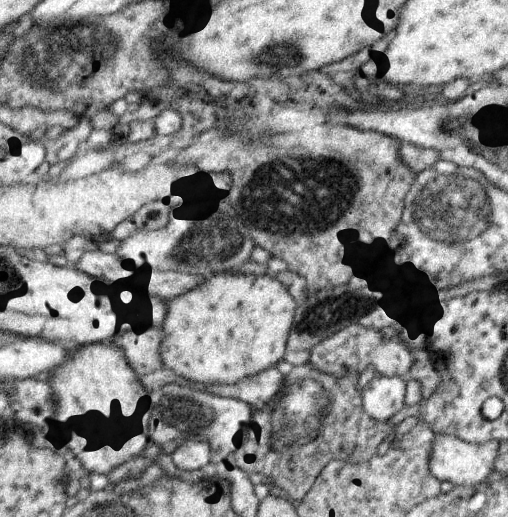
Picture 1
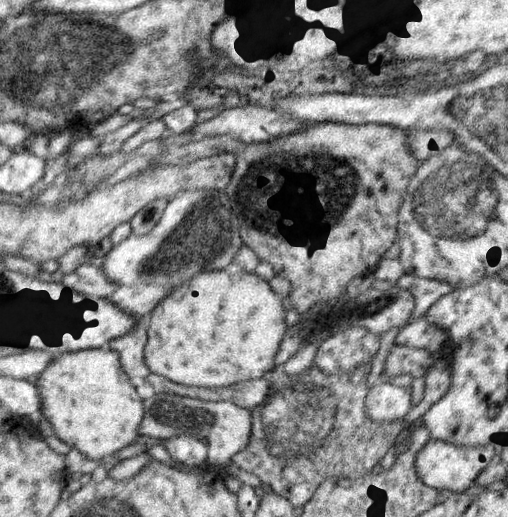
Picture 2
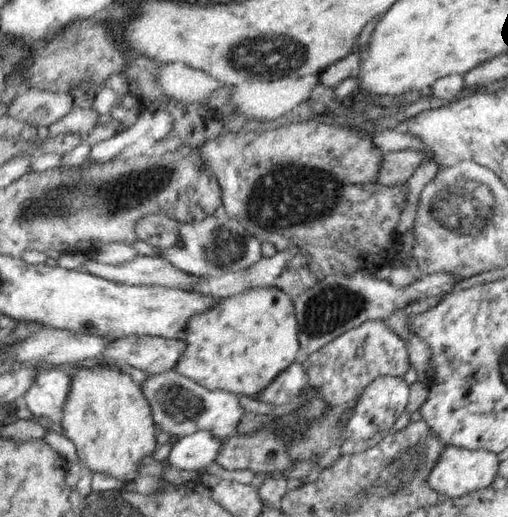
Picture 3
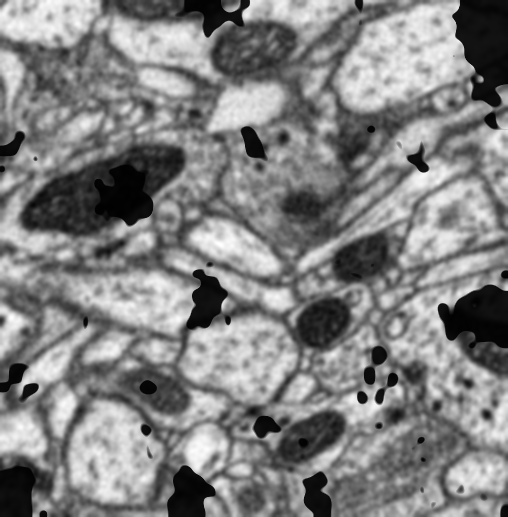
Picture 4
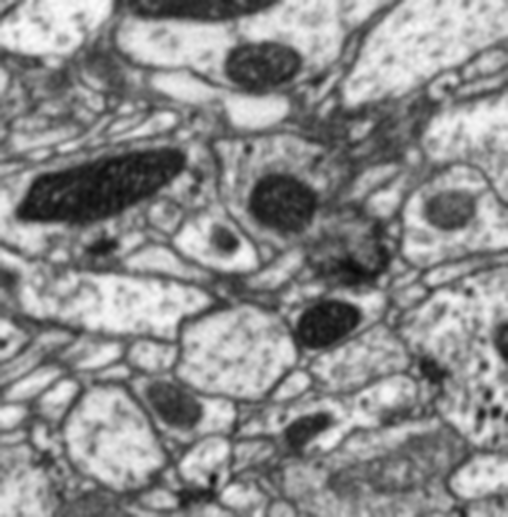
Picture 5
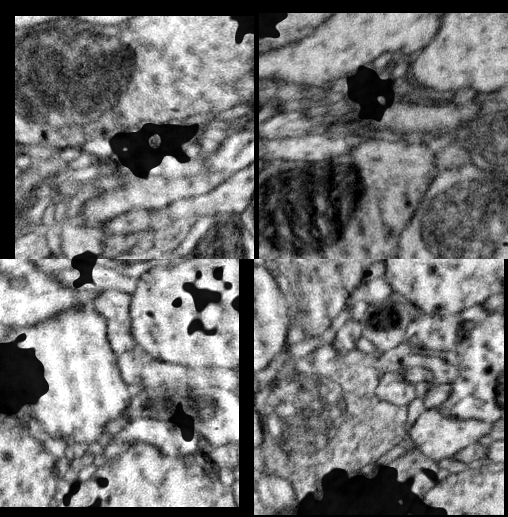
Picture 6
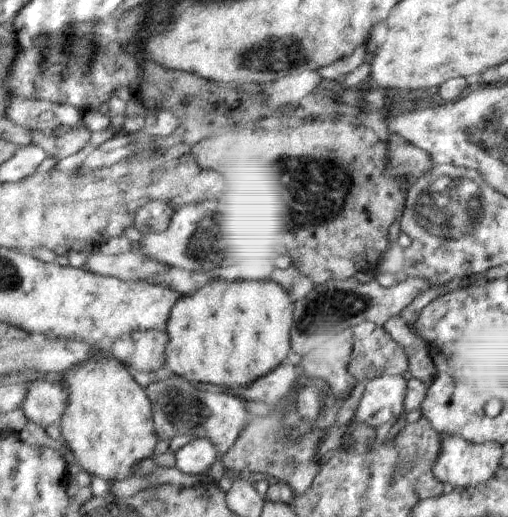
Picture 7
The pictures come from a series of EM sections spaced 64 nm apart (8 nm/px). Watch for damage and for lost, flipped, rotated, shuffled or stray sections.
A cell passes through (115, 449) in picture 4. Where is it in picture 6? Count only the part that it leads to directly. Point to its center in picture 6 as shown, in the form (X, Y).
(66, 375)

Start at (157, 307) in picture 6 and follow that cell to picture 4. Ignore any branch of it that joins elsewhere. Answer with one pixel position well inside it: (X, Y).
(250, 356)

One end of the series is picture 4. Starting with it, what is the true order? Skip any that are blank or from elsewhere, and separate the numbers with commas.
4, 5, 3, 7, 1, 2, 6

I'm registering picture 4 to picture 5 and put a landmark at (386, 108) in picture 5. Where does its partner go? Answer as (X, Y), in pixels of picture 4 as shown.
(398, 108)

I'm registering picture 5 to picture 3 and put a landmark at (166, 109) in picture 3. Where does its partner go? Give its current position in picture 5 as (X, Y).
(174, 109)

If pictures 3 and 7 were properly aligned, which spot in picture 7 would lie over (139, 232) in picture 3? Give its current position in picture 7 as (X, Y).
(142, 222)

